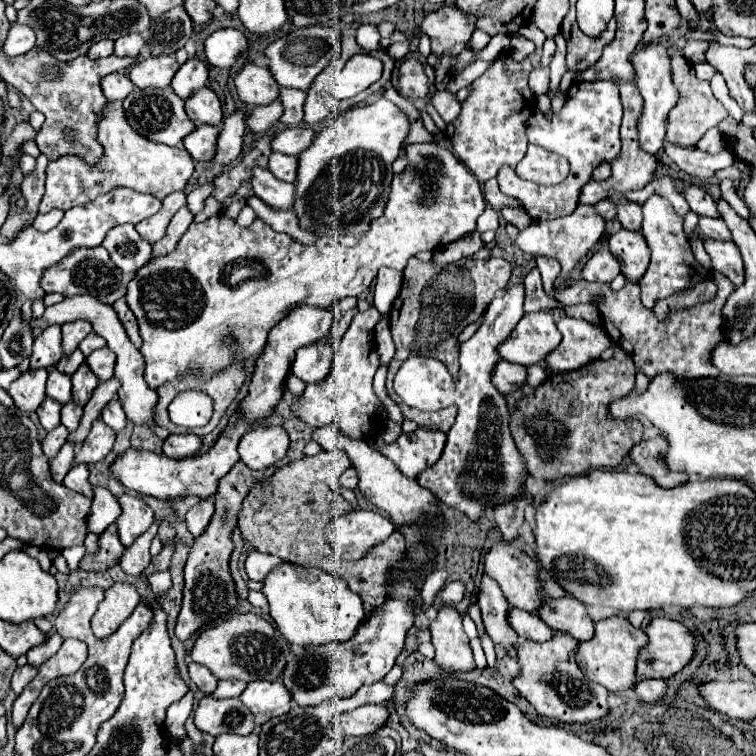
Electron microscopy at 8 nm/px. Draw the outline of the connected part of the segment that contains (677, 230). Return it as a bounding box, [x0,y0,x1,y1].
[641,196,709,308]

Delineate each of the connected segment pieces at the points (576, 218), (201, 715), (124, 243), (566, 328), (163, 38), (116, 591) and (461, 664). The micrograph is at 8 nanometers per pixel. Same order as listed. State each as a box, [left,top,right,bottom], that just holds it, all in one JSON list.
[[515,204,605,286],[195,696,253,736],[103,224,151,274],[545,318,611,372],[147,6,193,56],[91,582,141,638],[431,606,473,672]]

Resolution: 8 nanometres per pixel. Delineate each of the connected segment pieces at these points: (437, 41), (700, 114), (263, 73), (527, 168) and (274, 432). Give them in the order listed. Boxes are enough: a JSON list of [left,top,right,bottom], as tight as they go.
[[421,4,473,70],[667,54,727,146],[235,64,279,106],[515,144,569,184],[239,426,289,470]]

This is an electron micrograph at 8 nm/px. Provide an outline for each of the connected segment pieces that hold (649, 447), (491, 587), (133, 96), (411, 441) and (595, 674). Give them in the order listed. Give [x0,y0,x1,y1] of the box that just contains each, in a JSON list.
[[629,436,689,488],[477,576,519,656],[123,88,195,146],[369,428,447,478],[577,616,647,692]]

